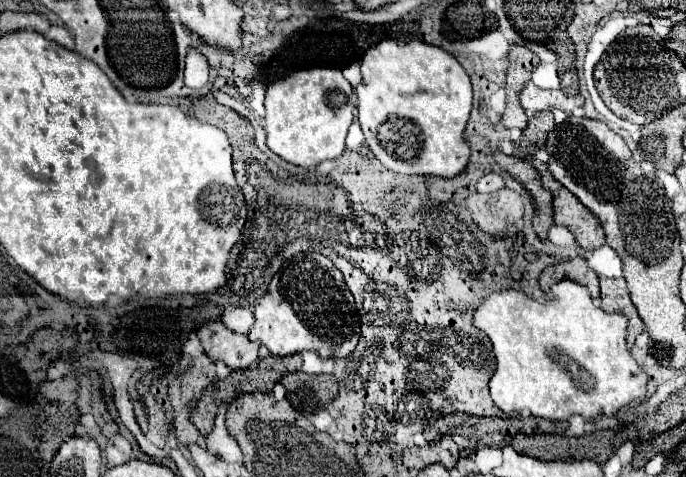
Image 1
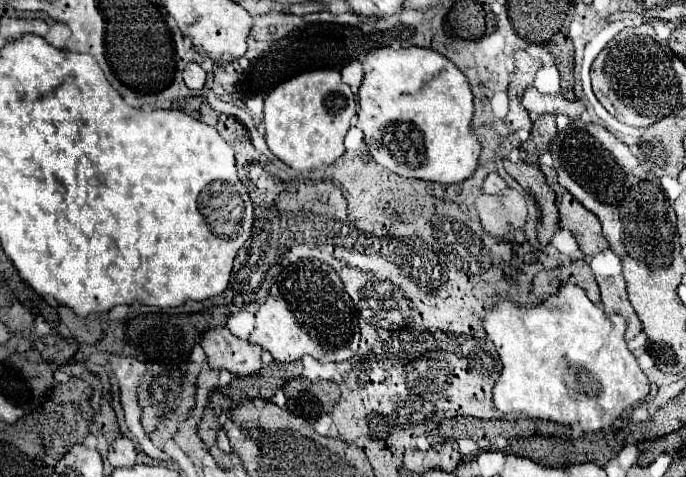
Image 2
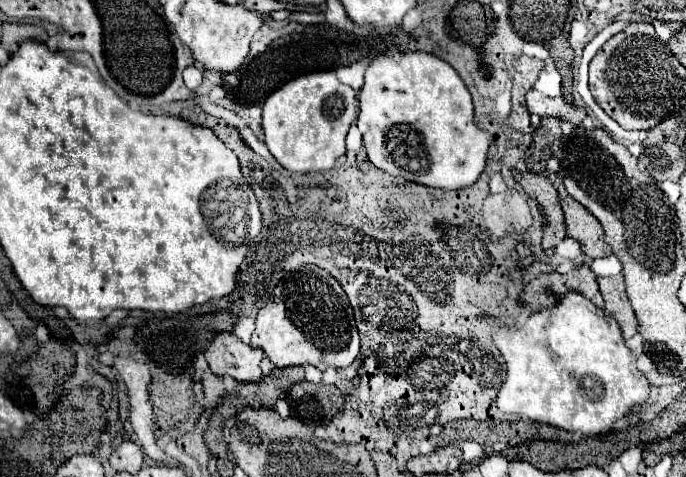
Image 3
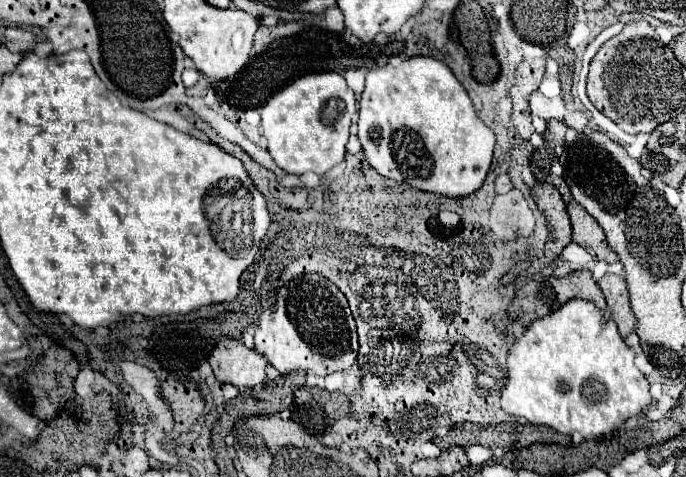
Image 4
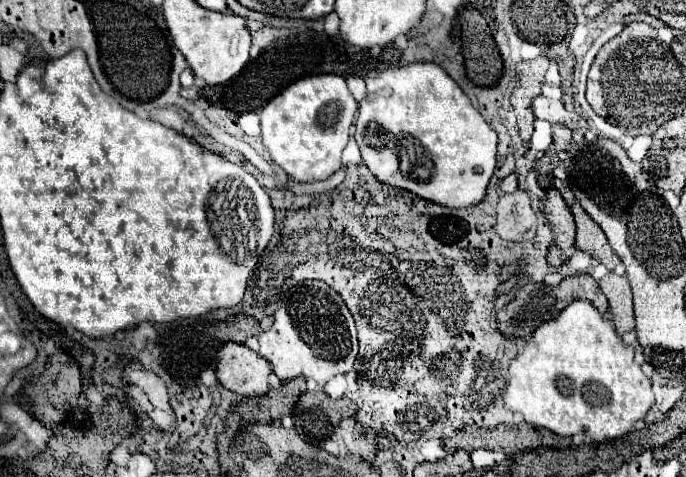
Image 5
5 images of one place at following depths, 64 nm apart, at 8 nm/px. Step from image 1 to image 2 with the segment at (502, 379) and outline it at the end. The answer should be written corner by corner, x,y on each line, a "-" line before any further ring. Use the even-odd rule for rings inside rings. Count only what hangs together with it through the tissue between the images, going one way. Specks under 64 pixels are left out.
566,284
558,294
532,306
530,310
516,306
512,300
500,300
500,304
486,314
484,330
494,342
504,364
504,370
494,386
494,404
504,414
518,412
534,420
550,420
566,426
580,424
584,432
598,432
620,418
624,408
642,402
650,392
646,374
626,348
624,318
608,318
588,300
580,286

